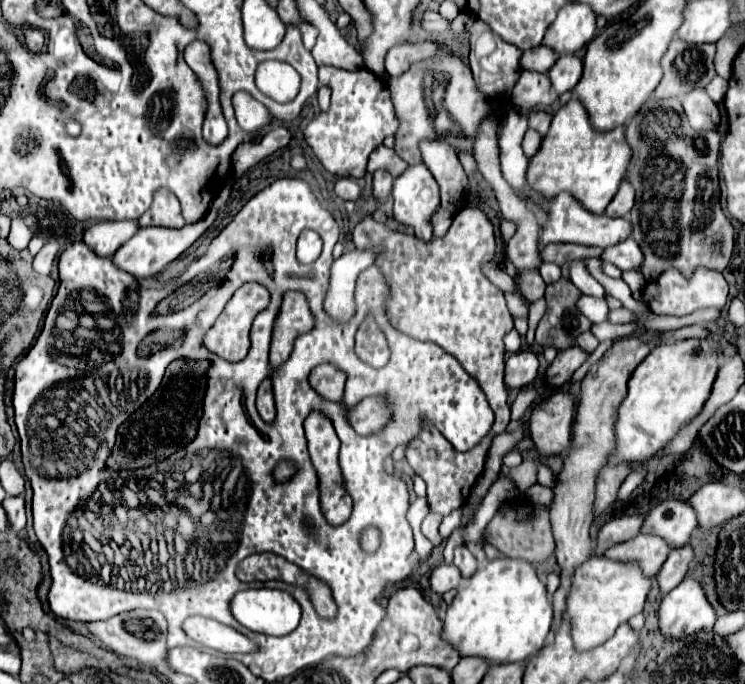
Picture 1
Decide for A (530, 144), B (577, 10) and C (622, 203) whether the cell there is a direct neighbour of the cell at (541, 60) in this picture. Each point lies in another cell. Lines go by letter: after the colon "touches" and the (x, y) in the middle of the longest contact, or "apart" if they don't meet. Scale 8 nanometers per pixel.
A: apart
B: touches (550, 48)
C: apart

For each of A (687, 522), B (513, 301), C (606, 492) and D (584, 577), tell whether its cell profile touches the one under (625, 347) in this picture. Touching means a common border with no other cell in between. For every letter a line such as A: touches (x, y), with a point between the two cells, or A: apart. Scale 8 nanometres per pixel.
A: apart
B: apart
C: touches (596, 489)
D: touches (570, 585)

